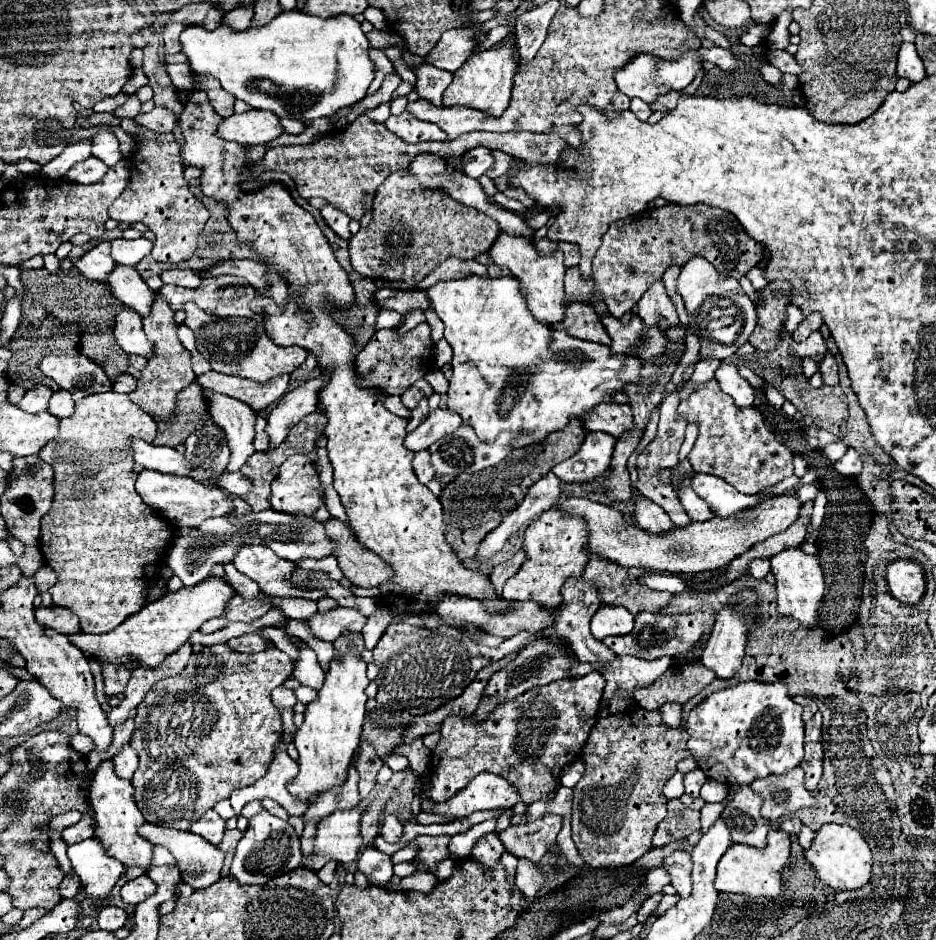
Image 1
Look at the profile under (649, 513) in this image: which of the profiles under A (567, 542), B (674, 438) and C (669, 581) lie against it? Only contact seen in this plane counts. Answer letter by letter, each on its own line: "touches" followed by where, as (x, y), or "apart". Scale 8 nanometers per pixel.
A: apart
B: touches (662, 508)
C: apart

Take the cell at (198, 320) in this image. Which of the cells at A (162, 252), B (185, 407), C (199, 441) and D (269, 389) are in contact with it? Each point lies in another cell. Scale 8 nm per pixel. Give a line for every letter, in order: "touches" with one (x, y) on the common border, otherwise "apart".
A: apart
B: apart
C: apart
D: touches (248, 378)

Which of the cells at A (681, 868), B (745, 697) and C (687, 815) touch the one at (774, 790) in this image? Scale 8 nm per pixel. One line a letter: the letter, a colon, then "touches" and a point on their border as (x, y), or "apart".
A: apart
B: touches (774, 773)
C: apart

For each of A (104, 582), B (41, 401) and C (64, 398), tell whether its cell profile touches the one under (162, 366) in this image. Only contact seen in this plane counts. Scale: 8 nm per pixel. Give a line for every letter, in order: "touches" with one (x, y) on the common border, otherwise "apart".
A: touches (141, 408)
B: apart
C: apart

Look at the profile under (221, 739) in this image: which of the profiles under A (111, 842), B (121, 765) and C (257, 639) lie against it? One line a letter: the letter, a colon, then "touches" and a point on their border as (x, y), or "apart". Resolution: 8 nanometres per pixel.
A: touches (135, 802)
B: touches (138, 759)
C: touches (245, 652)

